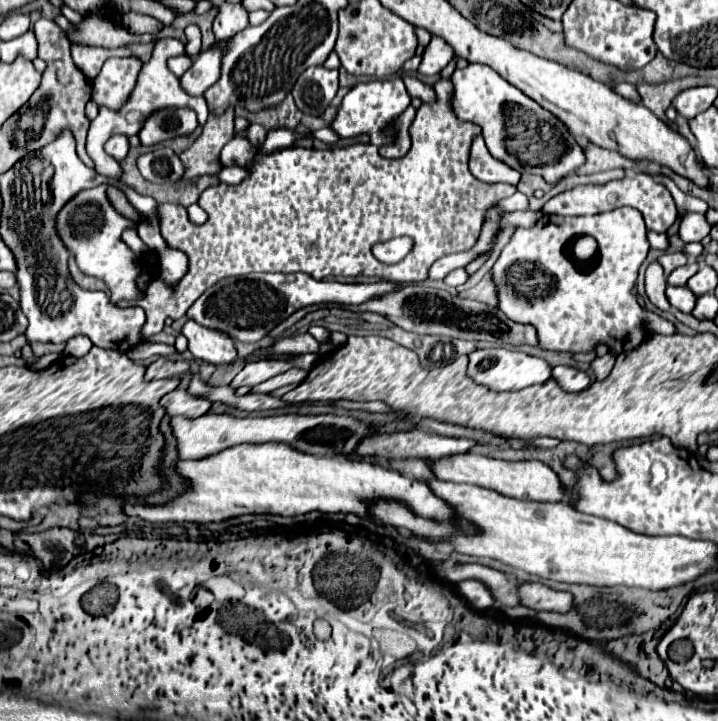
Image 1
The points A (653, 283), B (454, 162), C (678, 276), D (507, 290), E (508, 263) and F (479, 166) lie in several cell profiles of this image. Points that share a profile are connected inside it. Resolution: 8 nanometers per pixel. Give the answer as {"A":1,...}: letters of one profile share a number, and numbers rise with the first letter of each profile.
{"A":1,"B":2,"C":3,"D":4,"E":4,"F":5}

